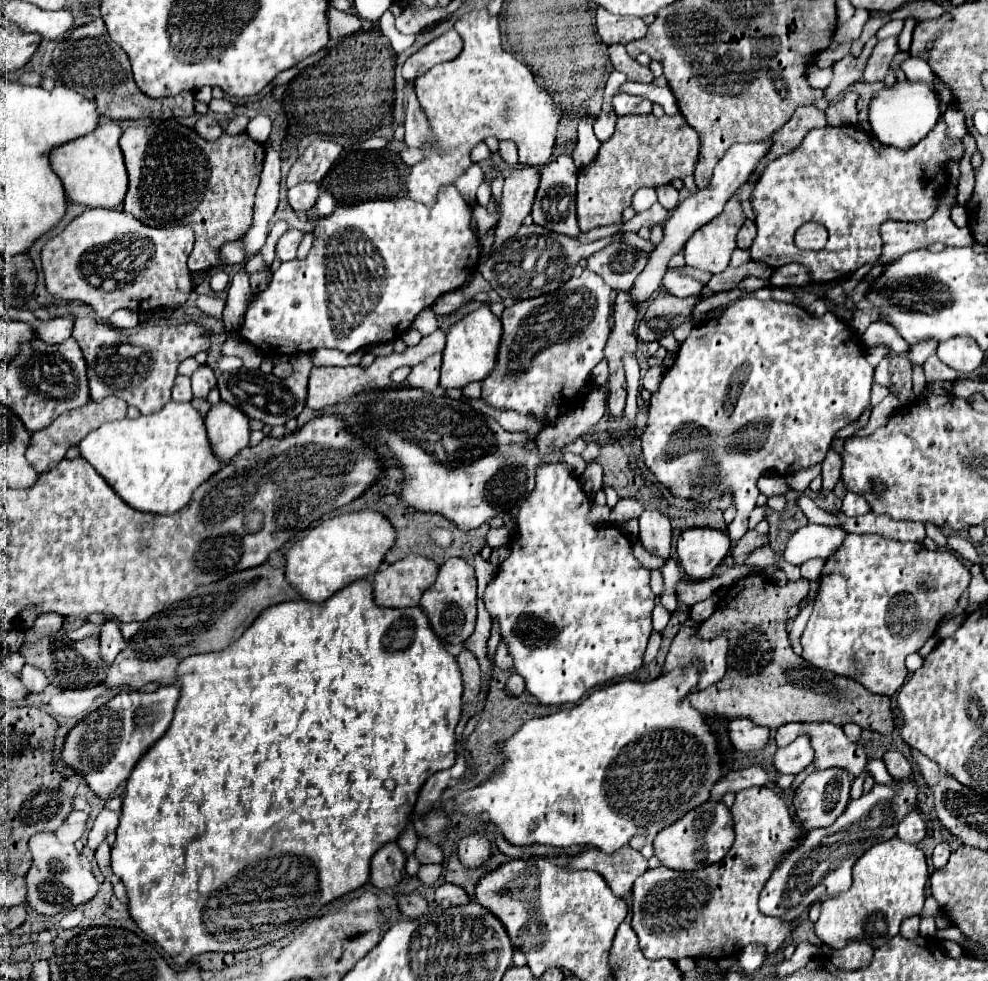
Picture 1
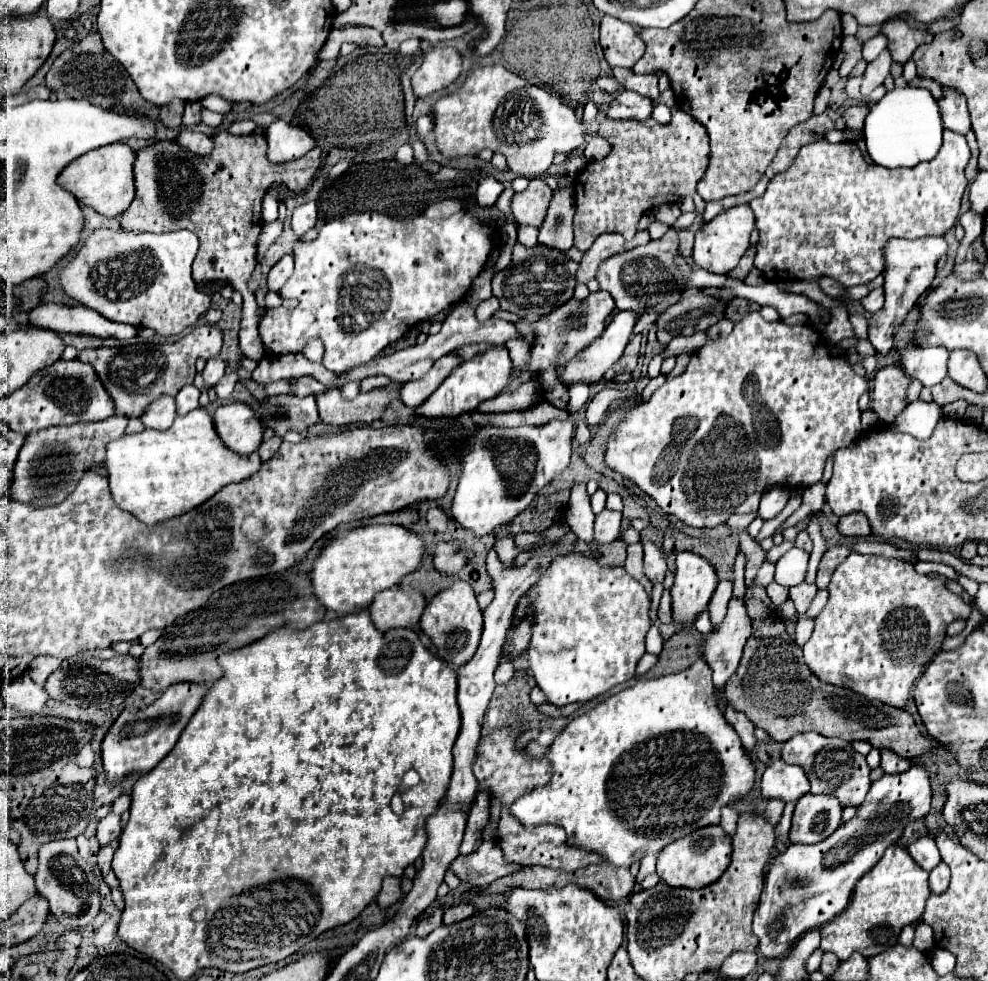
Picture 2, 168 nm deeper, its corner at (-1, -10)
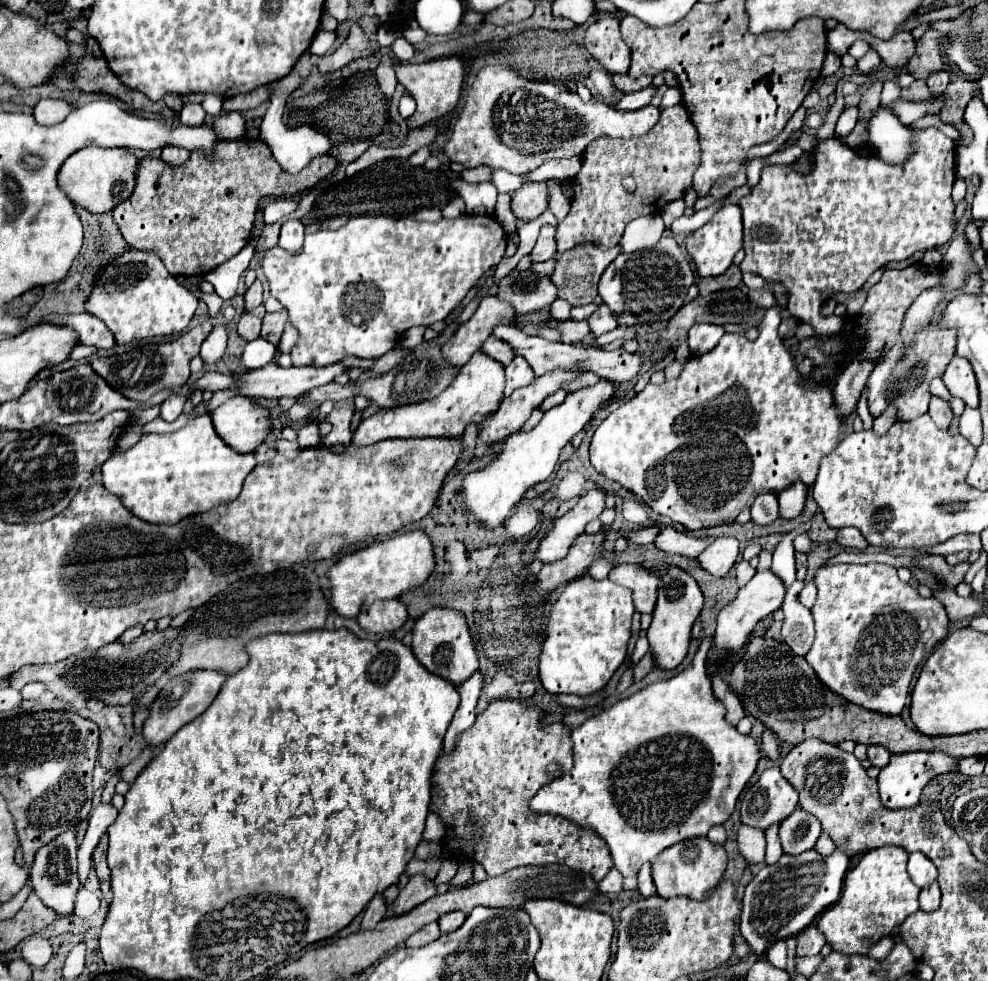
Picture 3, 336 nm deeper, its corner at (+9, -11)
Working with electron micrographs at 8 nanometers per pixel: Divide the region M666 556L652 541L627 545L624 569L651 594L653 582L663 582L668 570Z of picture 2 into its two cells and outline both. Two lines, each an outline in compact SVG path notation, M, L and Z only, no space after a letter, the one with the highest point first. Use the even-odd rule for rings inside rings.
M644 541L643 571L650 582L663 582L668 570L665 553L658 549L652 541Z
M641 543L627 545L627 557L623 567L651 594L653 582L650 582L649 577L646 577L643 571L643 546Z

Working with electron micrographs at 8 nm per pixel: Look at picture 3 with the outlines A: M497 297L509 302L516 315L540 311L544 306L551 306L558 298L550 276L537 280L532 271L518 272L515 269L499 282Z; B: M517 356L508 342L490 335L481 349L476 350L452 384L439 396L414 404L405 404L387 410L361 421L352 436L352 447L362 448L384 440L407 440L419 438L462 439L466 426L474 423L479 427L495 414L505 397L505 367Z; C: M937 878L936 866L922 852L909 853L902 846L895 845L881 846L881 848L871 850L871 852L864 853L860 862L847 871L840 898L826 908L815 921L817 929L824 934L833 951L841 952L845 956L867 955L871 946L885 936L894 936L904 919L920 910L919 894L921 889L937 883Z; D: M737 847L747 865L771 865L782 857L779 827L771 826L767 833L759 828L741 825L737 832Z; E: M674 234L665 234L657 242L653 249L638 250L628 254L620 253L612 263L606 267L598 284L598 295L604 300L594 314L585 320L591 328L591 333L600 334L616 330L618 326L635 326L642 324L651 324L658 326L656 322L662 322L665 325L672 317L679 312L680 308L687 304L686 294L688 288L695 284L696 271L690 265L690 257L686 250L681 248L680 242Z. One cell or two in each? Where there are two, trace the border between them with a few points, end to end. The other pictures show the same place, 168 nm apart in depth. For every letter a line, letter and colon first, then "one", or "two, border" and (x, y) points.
A: one
B: two, border (480, 349), (492, 357), (504, 367)
C: two, border (909, 853), (906, 869), (911, 880), (920, 889)
D: two, border (765, 833), (764, 848), (764, 863)
E: two, border (603, 304), (614, 313), (619, 325)

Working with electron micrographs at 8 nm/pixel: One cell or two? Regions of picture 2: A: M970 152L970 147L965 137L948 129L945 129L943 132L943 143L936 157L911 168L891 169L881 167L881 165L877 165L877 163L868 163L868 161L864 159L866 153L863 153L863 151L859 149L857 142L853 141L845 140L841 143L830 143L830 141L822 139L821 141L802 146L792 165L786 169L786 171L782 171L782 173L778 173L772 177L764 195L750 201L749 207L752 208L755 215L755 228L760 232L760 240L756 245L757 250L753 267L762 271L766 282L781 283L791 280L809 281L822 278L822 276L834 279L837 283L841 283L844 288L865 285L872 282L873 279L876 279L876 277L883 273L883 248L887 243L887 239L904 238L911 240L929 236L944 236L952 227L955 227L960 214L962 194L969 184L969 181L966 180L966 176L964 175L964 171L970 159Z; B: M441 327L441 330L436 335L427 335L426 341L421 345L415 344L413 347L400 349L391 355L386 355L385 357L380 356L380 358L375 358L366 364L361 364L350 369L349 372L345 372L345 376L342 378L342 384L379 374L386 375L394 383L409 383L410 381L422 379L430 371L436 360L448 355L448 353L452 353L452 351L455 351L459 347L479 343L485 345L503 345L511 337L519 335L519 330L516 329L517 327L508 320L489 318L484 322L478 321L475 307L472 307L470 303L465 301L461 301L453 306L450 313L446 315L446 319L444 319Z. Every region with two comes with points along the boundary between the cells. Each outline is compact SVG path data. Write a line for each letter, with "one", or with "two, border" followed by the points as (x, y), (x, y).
A: one
B: one

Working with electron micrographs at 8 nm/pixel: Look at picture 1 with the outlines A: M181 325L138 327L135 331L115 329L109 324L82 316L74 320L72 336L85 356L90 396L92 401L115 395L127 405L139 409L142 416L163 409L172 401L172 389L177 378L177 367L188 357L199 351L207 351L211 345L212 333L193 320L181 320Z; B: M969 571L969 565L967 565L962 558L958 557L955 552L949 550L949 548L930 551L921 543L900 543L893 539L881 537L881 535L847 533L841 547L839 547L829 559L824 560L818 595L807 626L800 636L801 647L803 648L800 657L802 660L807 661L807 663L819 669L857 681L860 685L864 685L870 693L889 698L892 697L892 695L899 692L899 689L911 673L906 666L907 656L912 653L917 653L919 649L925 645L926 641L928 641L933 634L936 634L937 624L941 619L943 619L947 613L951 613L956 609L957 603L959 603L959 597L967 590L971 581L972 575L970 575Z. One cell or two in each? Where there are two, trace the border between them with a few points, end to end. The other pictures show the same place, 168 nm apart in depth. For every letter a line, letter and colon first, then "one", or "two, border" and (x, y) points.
A: one
B: one

